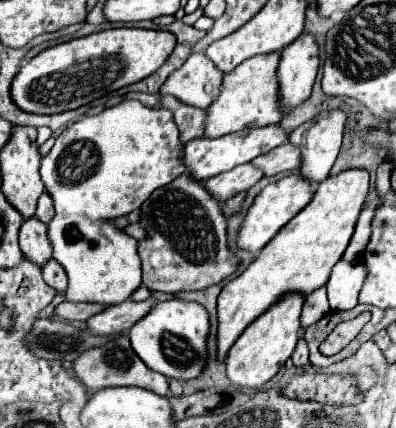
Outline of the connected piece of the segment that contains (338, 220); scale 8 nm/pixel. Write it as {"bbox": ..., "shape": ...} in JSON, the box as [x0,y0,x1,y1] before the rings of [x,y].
{"bbox":[217,170,369,360],"shape":[[[345,170],[337,176],[329,176],[327,180],[323,180],[311,202],[303,208],[303,212],[299,212],[295,218],[291,218],[291,222],[287,226],[283,226],[283,230],[279,230],[279,234],[275,234],[275,238],[271,238],[271,242],[255,256],[255,260],[243,270],[243,274],[239,274],[237,278],[229,280],[219,298],[217,298],[217,360],[225,360],[229,348],[235,344],[235,340],[243,334],[243,330],[255,322],[255,318],[259,318],[259,314],[265,314],[267,308],[271,308],[275,302],[279,302],[279,298],[283,298],[283,294],[291,294],[291,292],[301,292],[303,296],[311,294],[311,290],[317,290],[319,286],[325,286],[331,268],[339,262],[341,254],[345,252],[349,238],[355,230],[355,222],[357,216],[361,212],[361,206],[367,198],[369,192],[369,172],[367,170]]]}

